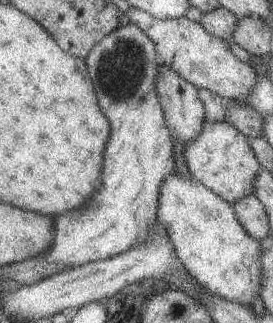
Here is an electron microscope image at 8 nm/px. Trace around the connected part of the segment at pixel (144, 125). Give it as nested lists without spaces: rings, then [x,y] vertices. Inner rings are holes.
[[[135,23],[116,28],[86,58],[101,108],[109,114],[112,126],[109,150],[105,152],[103,184],[85,208],[53,216],[55,240],[37,259],[64,267],[81,266],[119,256],[143,244],[153,234],[161,184],[176,172],[177,166],[176,140],[157,94],[160,61],[153,39]]]

